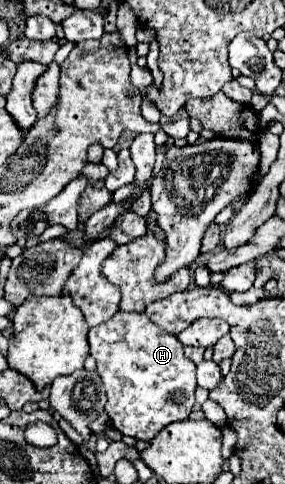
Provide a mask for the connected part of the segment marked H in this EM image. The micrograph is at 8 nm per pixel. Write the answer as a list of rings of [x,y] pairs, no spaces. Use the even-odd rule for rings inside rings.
[[[117,312],[109,322],[93,326],[89,330],[89,346],[91,356],[97,362],[97,374],[103,380],[107,392],[105,412],[111,418],[111,424],[125,436],[133,436],[139,440],[155,438],[167,424],[187,420],[191,408],[195,404],[195,364],[185,358],[183,344],[177,336],[153,326],[145,314],[125,314]]]

